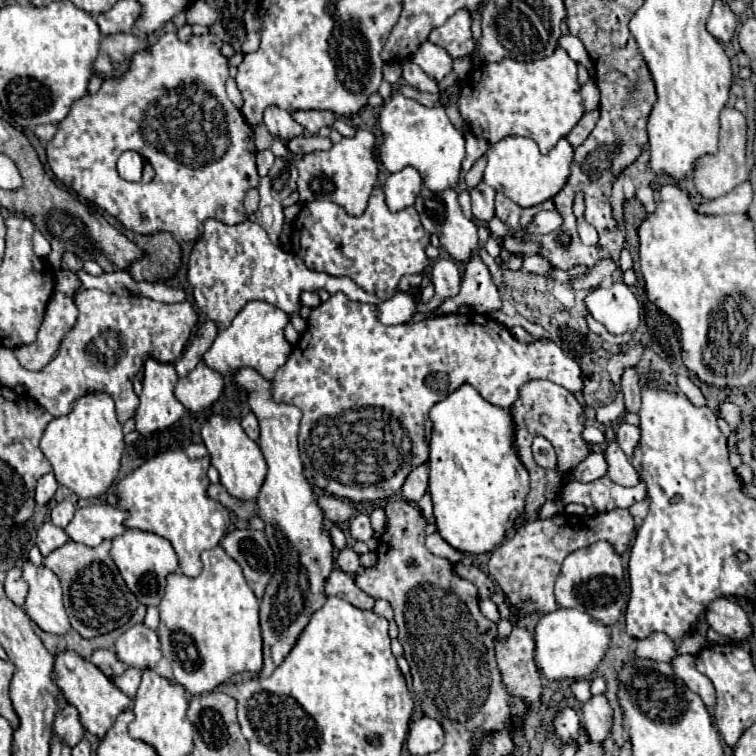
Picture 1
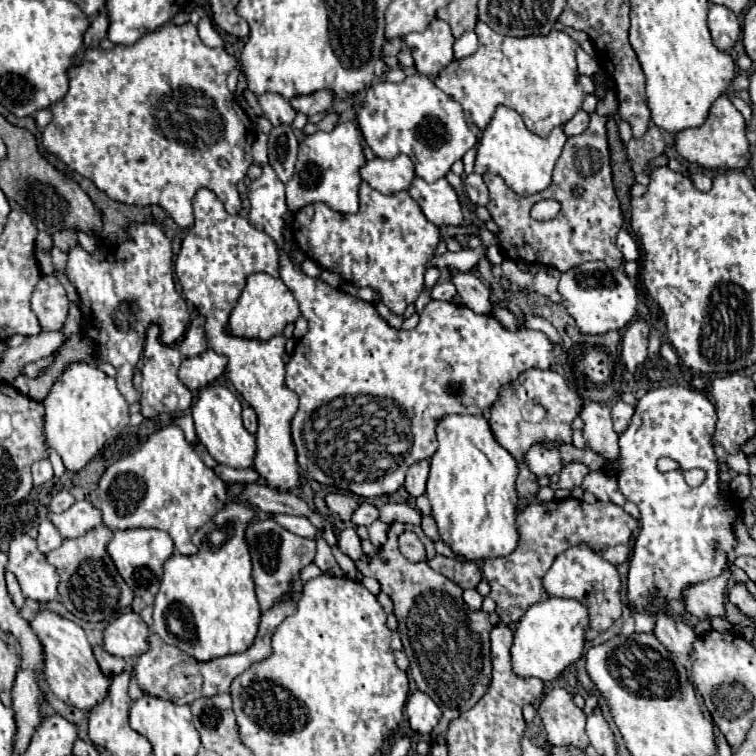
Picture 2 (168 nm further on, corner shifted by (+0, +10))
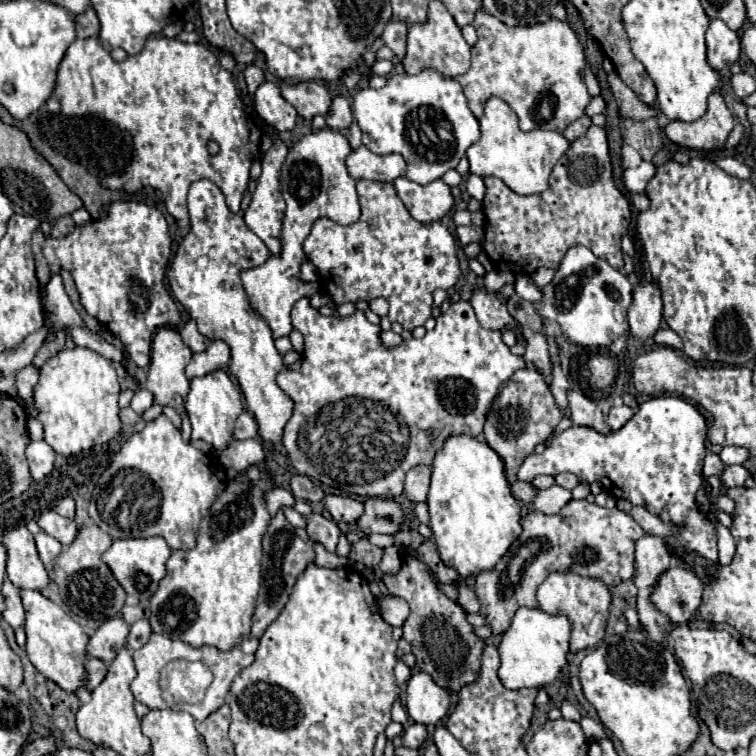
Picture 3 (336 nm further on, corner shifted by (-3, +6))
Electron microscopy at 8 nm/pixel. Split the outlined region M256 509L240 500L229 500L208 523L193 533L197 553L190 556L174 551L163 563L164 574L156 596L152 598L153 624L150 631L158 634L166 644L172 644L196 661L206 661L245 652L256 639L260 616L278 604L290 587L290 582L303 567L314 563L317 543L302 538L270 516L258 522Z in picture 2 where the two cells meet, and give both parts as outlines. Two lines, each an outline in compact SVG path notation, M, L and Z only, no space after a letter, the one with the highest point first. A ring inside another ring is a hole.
M229 500L208 523L193 533L197 553L190 556L174 551L163 563L164 574L156 596L152 598L153 624L150 631L158 634L166 644L172 644L196 661L206 661L245 652L256 639L260 623L259 602L252 575L252 560L246 544L246 528L256 520L256 509L240 500Z
M270 516L263 518L266 520L258 522L259 519L256 519L246 528L246 544L252 560L252 575L261 613L267 612L283 599L290 582L300 574L302 568L314 563L317 551L317 543L314 539L302 538L289 532Z

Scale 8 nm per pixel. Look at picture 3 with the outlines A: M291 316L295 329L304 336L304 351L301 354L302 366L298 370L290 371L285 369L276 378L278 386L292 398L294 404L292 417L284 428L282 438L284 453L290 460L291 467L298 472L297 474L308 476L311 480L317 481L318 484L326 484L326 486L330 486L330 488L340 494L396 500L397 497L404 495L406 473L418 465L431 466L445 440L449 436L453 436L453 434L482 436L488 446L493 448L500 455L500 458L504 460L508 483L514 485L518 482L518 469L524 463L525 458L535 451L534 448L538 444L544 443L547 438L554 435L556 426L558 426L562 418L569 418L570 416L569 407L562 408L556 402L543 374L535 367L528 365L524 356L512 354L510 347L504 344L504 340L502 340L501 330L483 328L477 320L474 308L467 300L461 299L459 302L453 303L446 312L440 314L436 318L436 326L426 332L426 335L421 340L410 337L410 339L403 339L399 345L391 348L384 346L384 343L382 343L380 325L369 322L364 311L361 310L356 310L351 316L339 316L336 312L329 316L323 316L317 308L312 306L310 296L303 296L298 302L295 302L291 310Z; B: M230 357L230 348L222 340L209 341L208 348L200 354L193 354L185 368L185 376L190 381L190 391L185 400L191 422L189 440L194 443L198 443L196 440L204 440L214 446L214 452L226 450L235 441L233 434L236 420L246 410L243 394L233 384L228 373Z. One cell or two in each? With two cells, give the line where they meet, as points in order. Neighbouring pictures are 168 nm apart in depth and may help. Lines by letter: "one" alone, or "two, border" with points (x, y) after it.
A: two, border (528, 365), (518, 369), (497, 390), (486, 412), (482, 435)
B: two, border (227, 370), (224, 368), (216, 369), (188, 380)

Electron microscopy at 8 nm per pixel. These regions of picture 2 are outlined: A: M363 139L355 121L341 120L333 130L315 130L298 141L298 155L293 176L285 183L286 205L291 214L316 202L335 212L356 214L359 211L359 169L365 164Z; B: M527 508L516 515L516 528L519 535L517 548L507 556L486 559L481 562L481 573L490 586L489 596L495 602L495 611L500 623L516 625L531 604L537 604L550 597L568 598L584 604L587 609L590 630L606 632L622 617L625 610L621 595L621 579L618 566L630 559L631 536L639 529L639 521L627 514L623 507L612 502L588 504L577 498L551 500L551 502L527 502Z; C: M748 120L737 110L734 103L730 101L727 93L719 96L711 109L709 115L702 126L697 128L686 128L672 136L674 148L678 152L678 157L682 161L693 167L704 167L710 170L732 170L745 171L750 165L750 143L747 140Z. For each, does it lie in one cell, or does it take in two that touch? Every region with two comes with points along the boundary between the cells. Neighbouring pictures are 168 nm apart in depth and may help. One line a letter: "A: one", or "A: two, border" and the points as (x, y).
A: one
B: two, border (617, 566), (580, 542), (565, 549), (542, 576), (542, 587), (550, 596)
C: one

